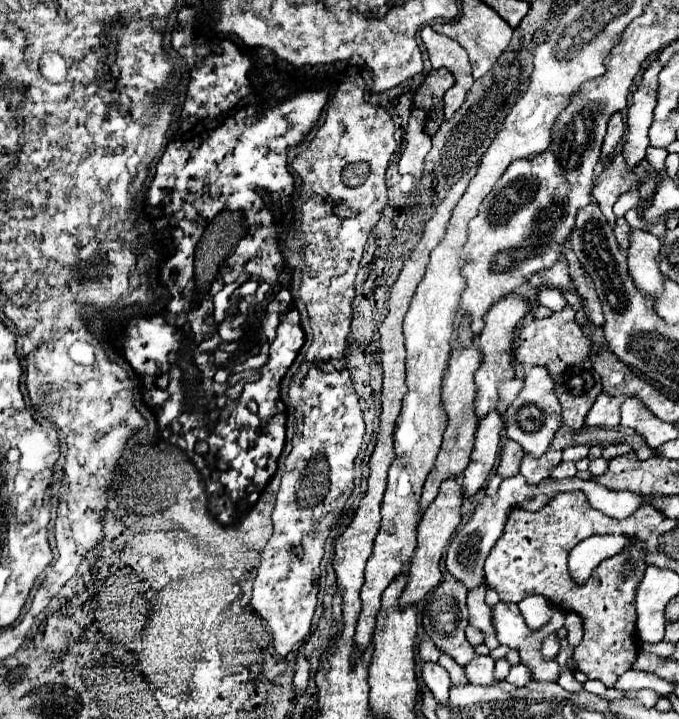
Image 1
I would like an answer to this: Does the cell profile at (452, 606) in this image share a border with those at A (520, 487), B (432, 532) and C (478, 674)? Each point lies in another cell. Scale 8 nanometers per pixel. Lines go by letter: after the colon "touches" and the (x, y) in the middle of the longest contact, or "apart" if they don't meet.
A: touches (457, 580)
B: touches (433, 588)
C: touches (469, 660)

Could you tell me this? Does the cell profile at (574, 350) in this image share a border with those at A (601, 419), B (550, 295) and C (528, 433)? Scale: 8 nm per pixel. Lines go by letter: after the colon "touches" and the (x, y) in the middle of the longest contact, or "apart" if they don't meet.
A: touches (590, 409)
B: touches (560, 310)
C: touches (554, 387)

